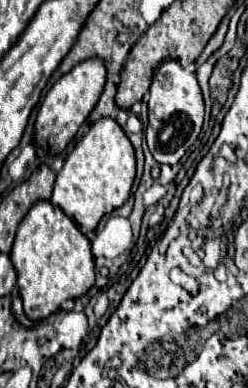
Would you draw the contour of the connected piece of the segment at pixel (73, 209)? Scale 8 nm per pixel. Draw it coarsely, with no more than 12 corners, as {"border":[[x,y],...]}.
{"border":[[103,117],[57,173],[51,203],[89,233],[121,207],[135,151]]}

